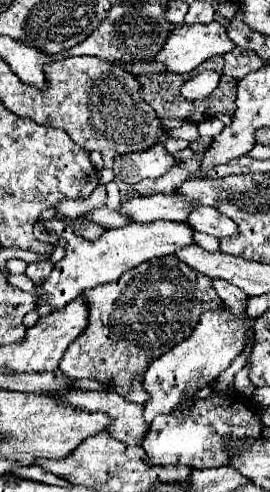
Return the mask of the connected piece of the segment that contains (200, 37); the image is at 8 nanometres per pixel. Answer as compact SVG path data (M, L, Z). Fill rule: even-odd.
M218 21L192 27L176 25L164 49L158 53L158 61L164 63L170 73L190 73L204 61L226 55L234 47L226 35L226 25Z

